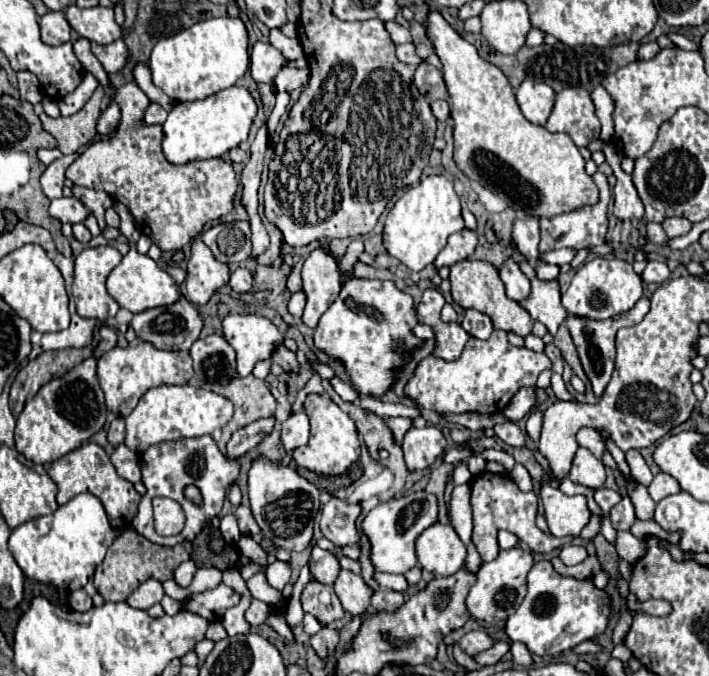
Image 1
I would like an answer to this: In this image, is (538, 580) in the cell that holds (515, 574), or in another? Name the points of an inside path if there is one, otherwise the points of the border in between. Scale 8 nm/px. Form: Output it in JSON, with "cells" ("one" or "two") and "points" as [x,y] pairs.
{"cells":"two","points":[[502,624],[523,603],[528,590],[527,578],[534,563]]}

